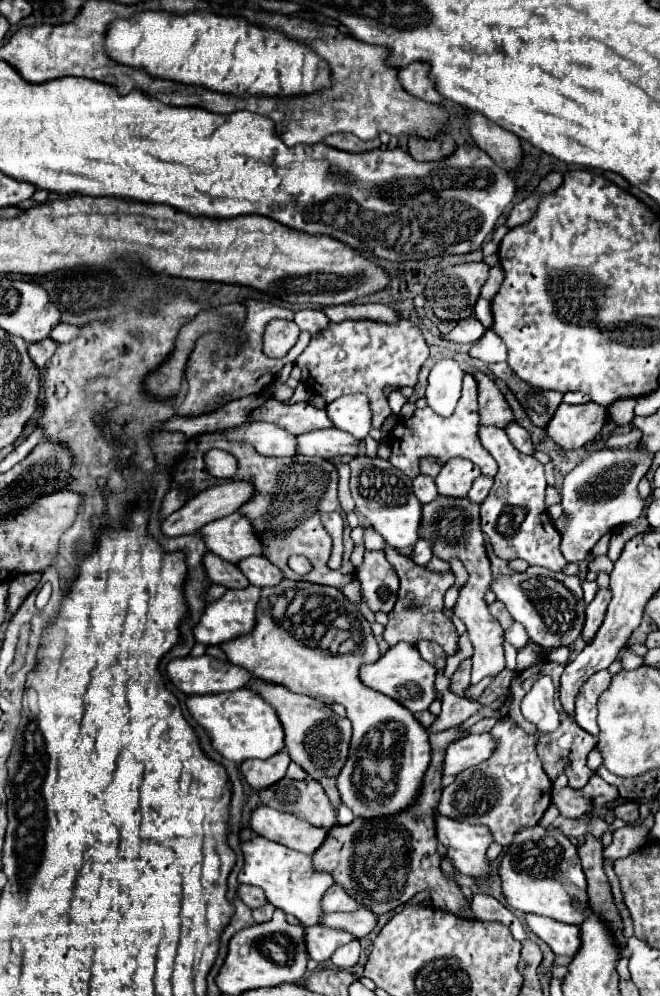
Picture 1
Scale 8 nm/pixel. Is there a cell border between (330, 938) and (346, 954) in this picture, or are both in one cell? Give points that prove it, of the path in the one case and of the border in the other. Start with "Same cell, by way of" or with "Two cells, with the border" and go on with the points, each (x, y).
Two cells, with the border (330, 959), (333, 956), (333, 953), (341, 945), (346, 945), (349, 941), (354, 940), (354, 938)

